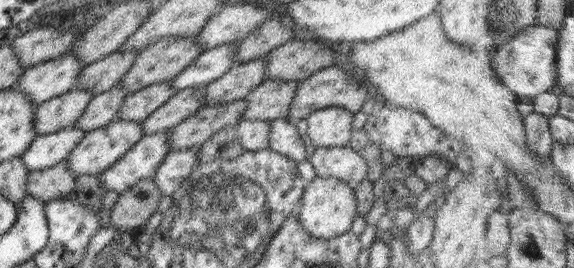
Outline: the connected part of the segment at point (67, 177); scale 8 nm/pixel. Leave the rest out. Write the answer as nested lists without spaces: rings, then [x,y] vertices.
[[[67,160],[51,168],[30,171],[27,179],[27,195],[43,204],[63,199],[73,190],[75,179],[76,175],[67,169]]]

